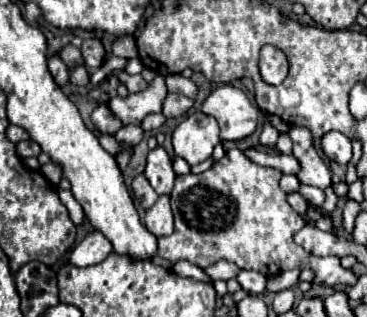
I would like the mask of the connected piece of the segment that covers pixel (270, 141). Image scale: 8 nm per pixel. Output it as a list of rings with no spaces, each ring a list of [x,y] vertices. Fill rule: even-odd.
[[[266,117],[264,121],[264,127],[262,127],[262,135],[260,135],[260,143],[266,145],[266,147],[274,147],[276,141],[278,141],[278,129],[272,125],[272,121]]]

